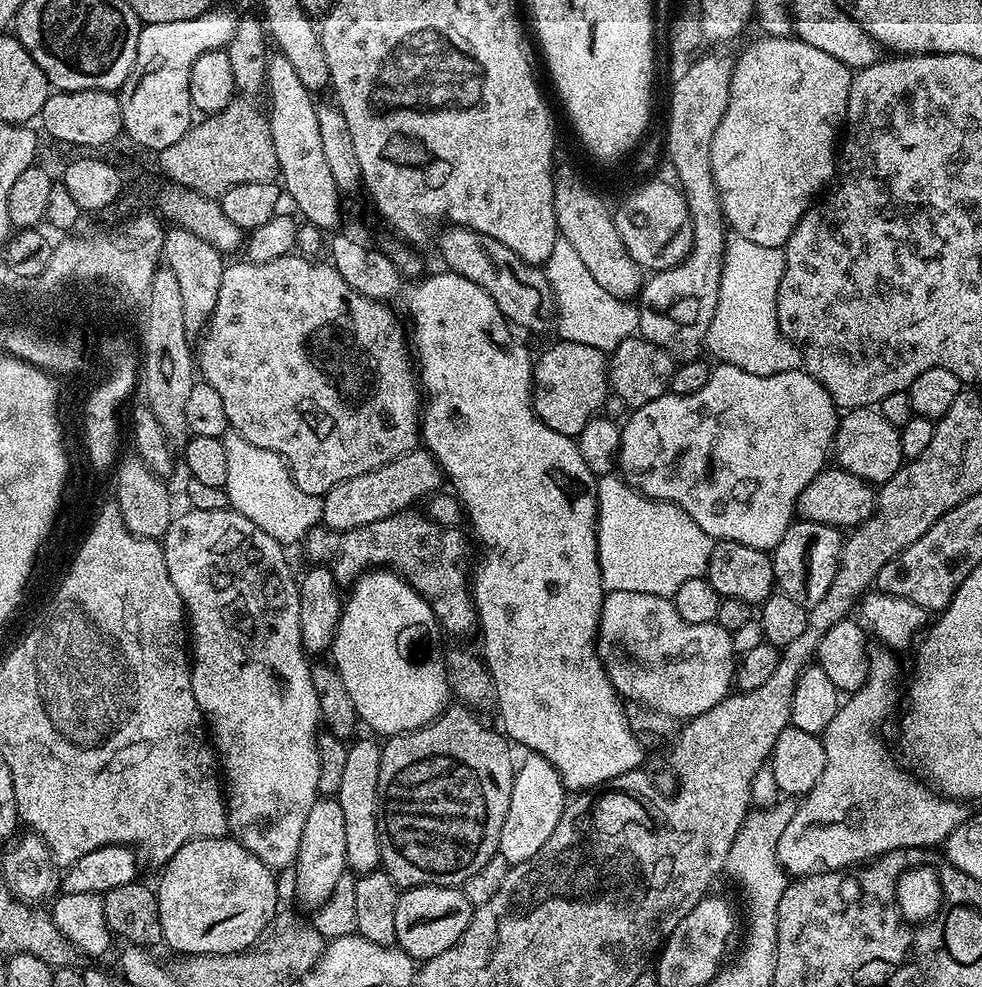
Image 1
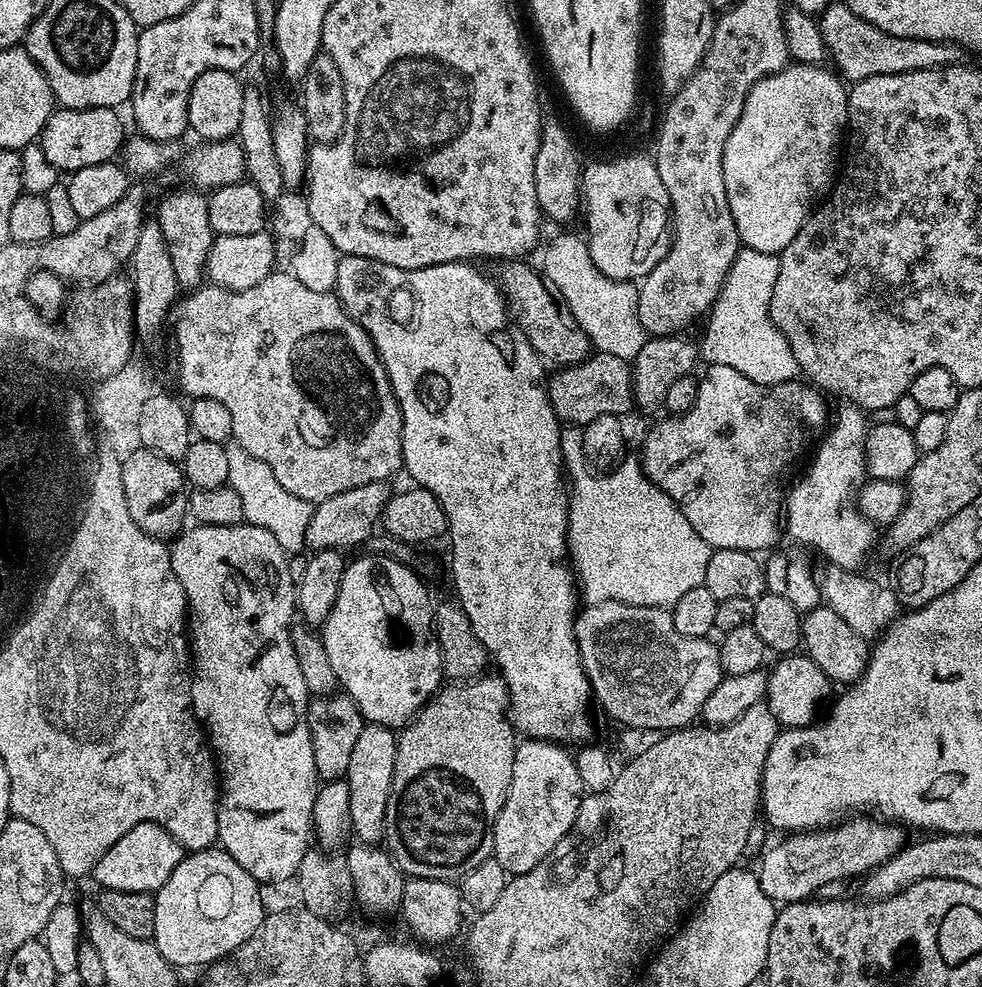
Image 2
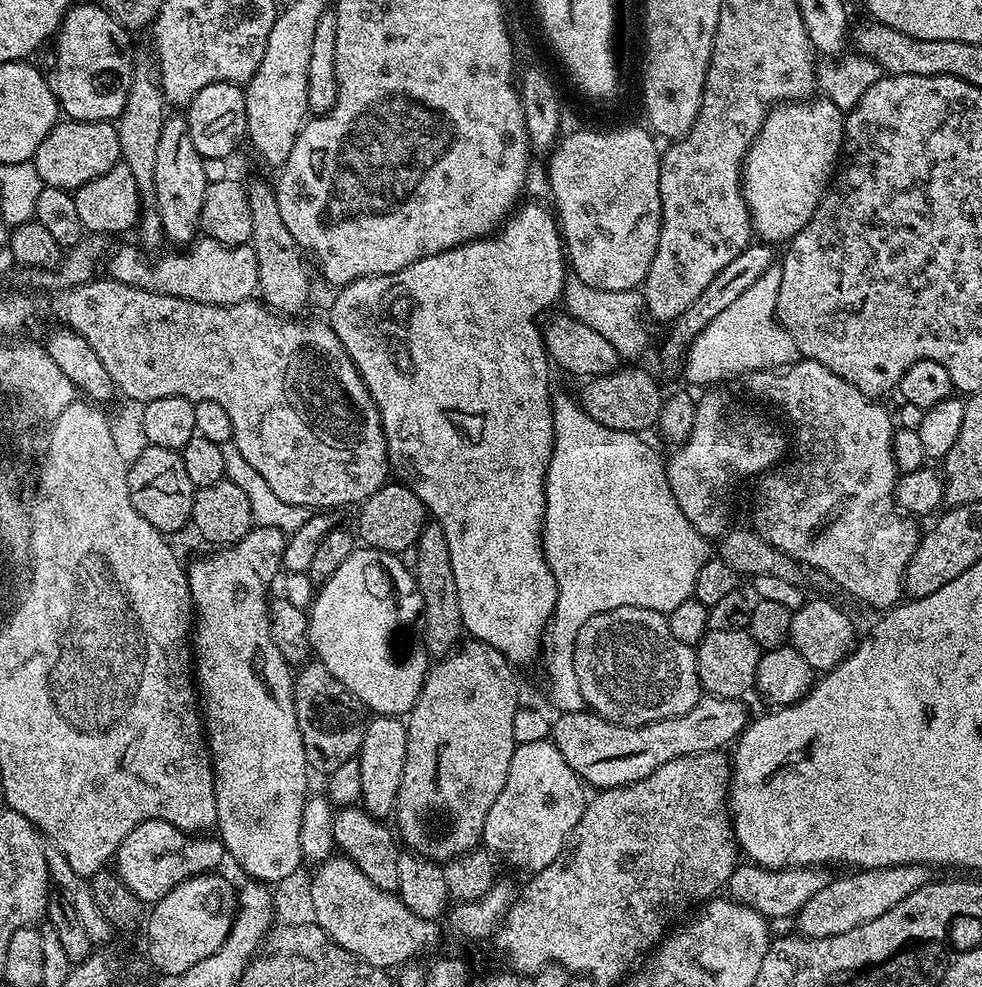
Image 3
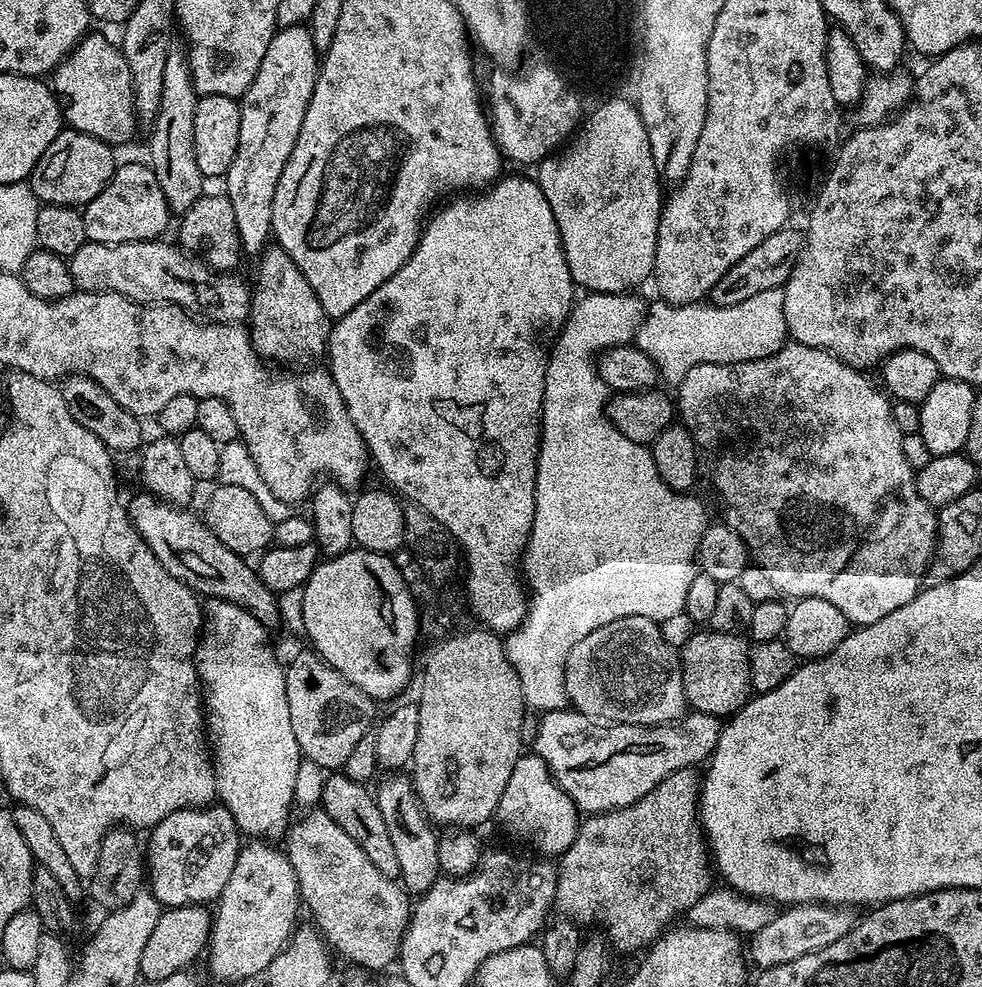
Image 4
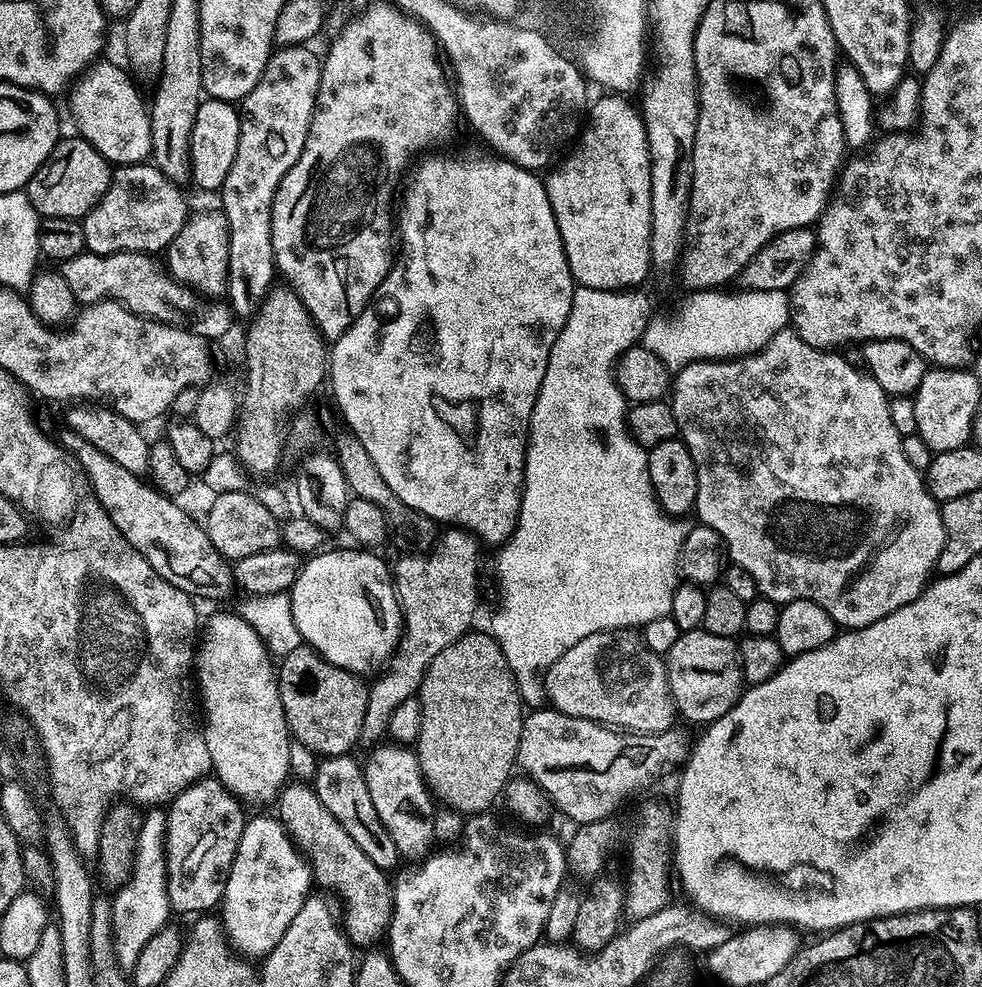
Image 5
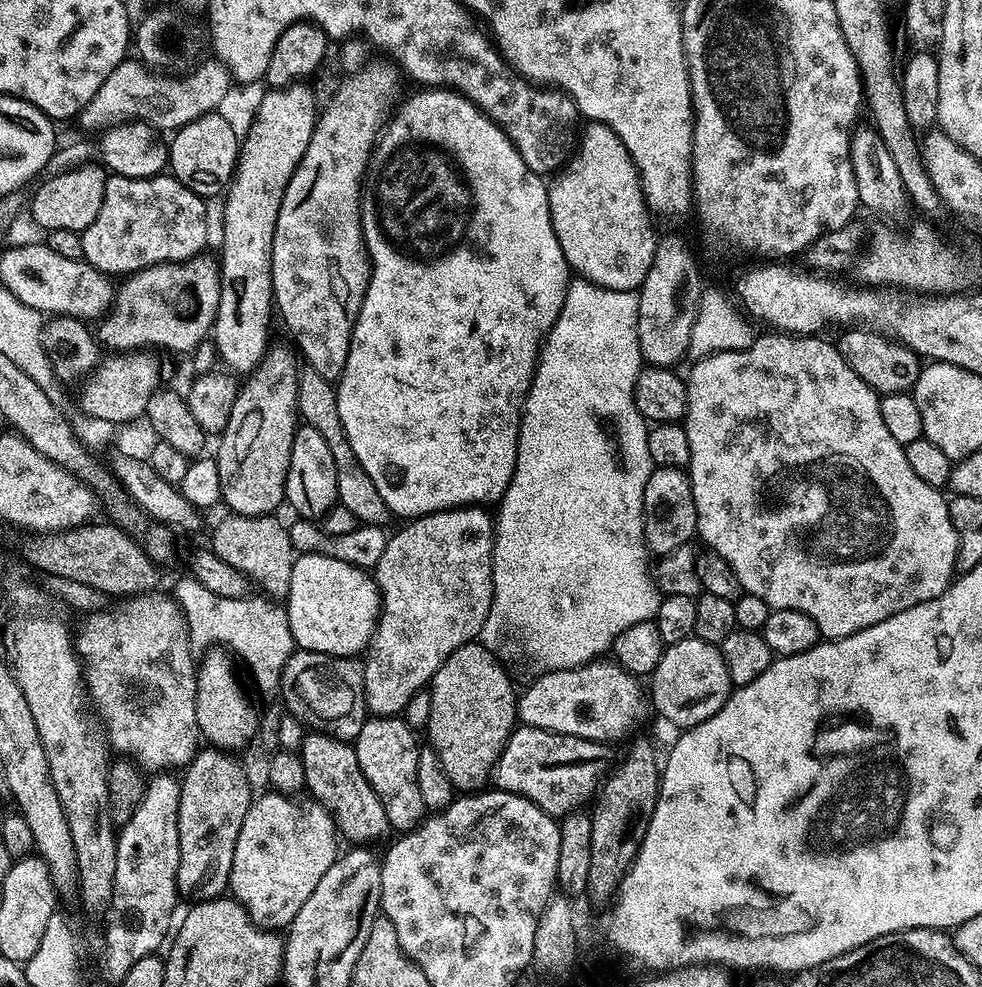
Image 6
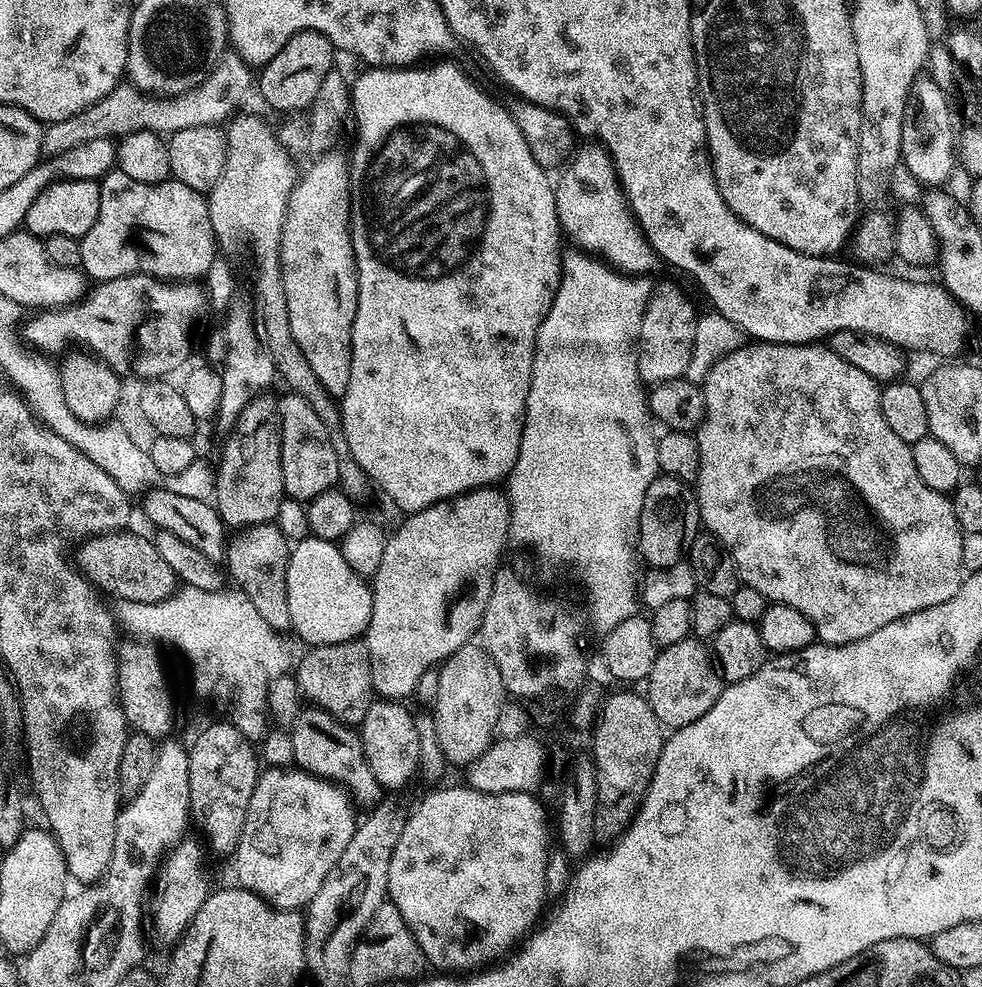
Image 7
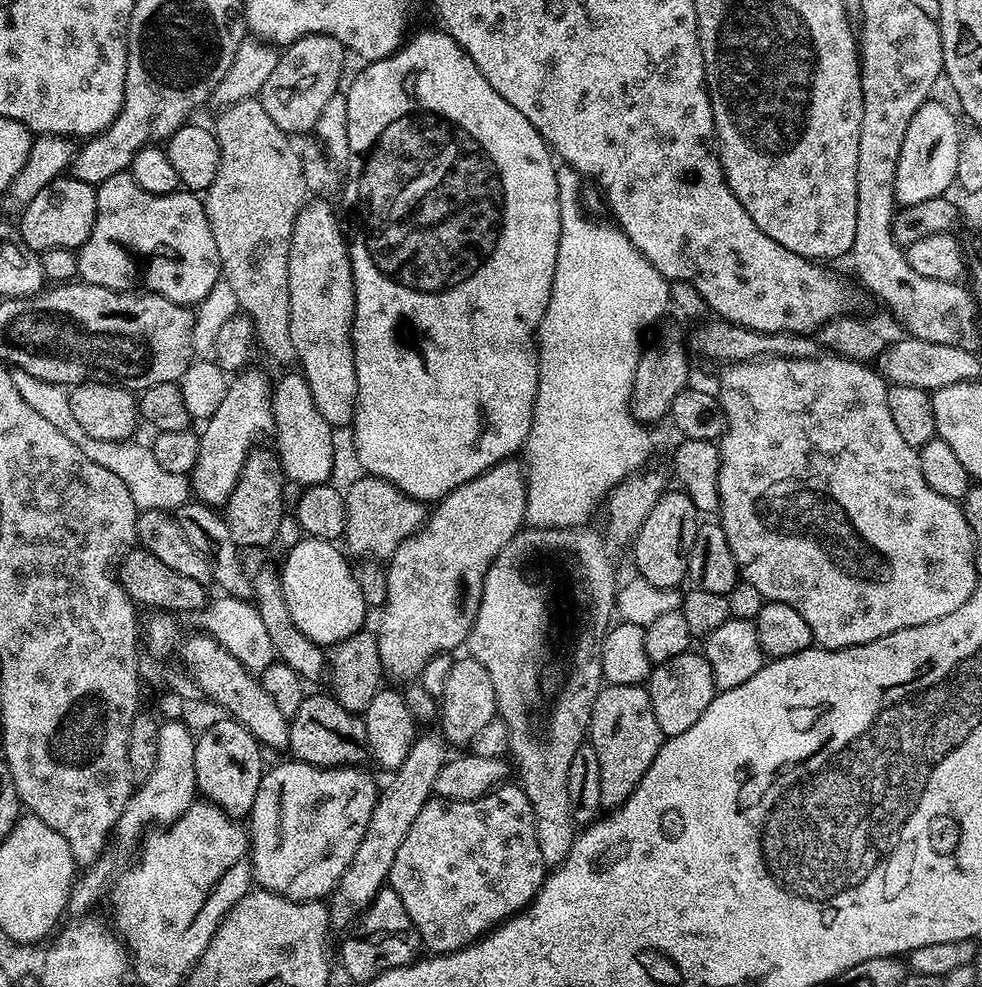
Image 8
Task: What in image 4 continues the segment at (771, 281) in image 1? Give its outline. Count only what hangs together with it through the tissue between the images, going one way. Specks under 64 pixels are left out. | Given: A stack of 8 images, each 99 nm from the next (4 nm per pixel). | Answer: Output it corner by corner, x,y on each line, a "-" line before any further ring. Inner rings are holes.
779,288
765,290
737,305
721,308
704,302
669,304
659,298
653,300
653,304
649,303
644,310
638,347
651,355
665,381
679,382
699,364
733,364
766,358
789,339
784,294

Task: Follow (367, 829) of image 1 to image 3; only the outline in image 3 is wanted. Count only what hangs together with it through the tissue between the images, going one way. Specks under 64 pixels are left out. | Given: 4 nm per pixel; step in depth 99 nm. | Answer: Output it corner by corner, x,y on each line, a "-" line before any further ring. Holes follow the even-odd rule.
373,715
366,726
358,753
362,770
360,804
376,820
387,821
393,815
398,790
402,786
402,766
406,766
408,725
399,716

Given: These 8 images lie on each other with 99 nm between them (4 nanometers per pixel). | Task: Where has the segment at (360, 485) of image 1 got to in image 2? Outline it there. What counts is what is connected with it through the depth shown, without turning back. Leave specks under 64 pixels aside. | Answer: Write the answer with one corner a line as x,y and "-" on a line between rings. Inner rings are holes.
385,481
366,482
366,486
354,486
354,490
342,490
334,498
319,501
312,509
310,526
306,526
306,545
309,549
334,548
349,550
360,543
371,541
372,527
381,523
384,507
390,497
389,485

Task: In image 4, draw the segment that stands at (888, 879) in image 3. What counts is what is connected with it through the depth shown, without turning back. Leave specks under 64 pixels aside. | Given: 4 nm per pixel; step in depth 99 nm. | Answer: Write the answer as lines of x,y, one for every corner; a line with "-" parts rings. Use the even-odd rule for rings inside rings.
797,904
785,907
773,915
762,930
751,933
752,945
747,945
746,952
757,964
757,969
773,968
782,966
786,962
794,962
794,958
802,958
802,954
822,950
830,946
830,942
838,942
852,929
858,916
848,906
837,906
834,904

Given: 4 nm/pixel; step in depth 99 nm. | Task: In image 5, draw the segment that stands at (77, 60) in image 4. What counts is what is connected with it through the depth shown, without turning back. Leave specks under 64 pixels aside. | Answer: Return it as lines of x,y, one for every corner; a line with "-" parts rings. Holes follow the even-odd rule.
97,62
75,81
72,92
72,116
80,123
79,135
102,154
113,166
145,163
152,155
152,117
146,100
140,97
135,84
116,64

